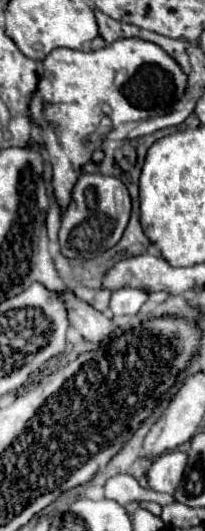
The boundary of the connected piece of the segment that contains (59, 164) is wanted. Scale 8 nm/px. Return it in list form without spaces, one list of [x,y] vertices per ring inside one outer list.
[[[119,39],[111,47],[99,51],[53,49],[37,71],[39,83],[29,101],[27,113],[37,125],[43,145],[53,167],[51,187],[53,201],[67,209],[73,185],[95,145],[83,145],[81,137],[97,131],[101,119],[109,115],[111,121],[135,121],[171,109],[185,91],[185,73],[177,63],[161,51],[155,43],[143,39]]]

